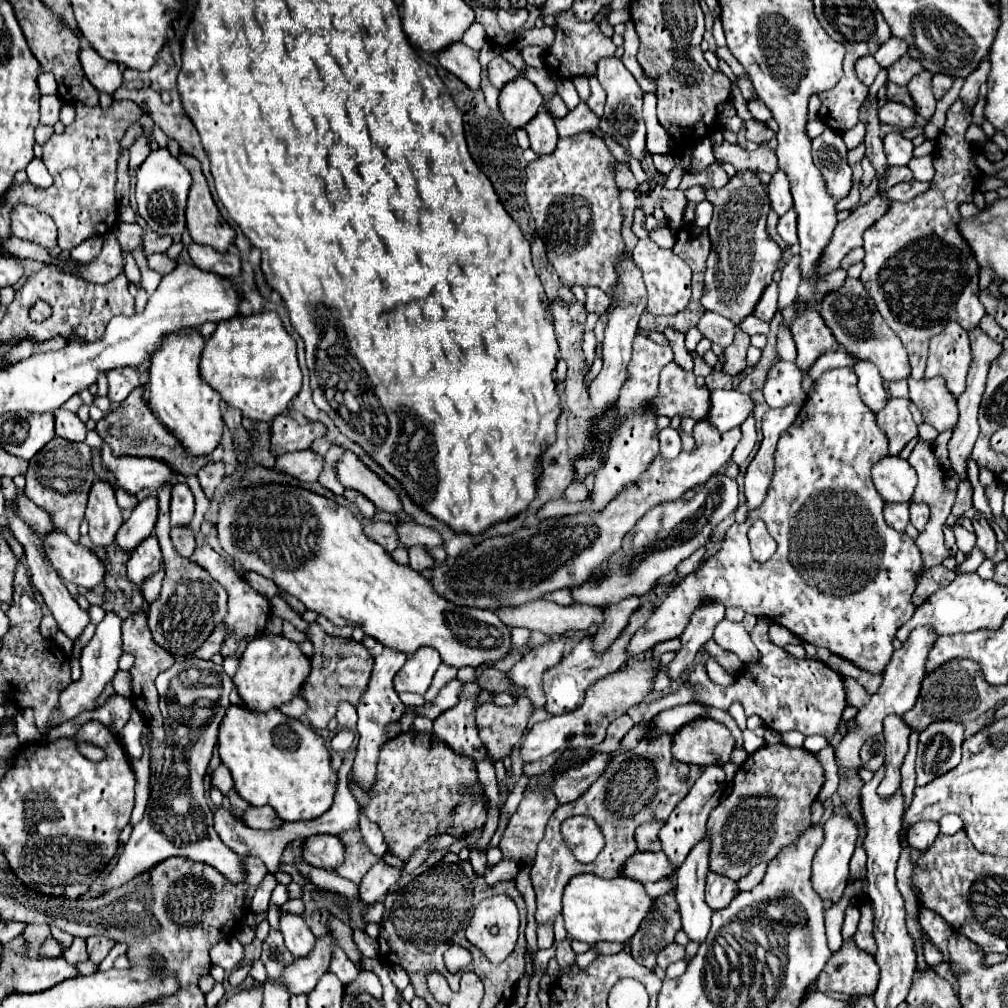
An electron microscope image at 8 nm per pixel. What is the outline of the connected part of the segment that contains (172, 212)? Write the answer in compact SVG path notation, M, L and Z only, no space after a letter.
M158 149L150 153L148 159L140 165L136 177L138 177L136 181L138 213L146 219L152 231L160 235L184 233L186 231L186 201L188 201L188 191L192 185L192 177L188 169L168 149Z

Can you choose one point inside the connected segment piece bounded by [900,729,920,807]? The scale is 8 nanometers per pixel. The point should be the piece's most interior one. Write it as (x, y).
(907, 770)

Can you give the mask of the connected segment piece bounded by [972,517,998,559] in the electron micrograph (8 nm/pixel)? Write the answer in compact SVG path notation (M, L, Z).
M984 517L982 519L972 519L972 521L974 521L974 533L978 537L976 545L980 547L980 551L984 551L984 555L988 559L992 559L994 553L996 553L996 547L998 547L998 541L996 541L996 535L994 535L992 527L988 525L988 521Z

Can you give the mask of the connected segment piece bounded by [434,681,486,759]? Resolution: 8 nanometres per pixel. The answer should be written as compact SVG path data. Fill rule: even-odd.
M476 681L464 685L464 691L460 693L460 703L444 711L434 721L434 735L438 739L444 739L444 743L448 743L448 747L456 753L468 755L472 759L486 757L484 743L480 743L476 731L476 709L480 691L482 687Z

